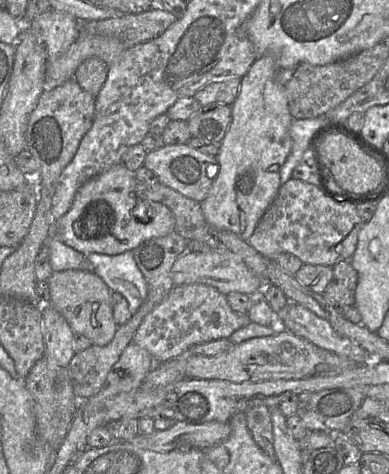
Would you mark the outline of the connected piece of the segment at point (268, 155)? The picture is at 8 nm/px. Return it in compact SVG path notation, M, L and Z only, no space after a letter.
M265 54L257 58L241 78L238 96L231 105L232 121L216 155L218 171L216 167L212 169L216 176L208 196L200 202L209 224L229 230L244 241L248 241L261 217L275 199L281 186L280 171L292 148L290 126L293 117L289 110L285 85L276 80L279 70L276 58L271 54Z

